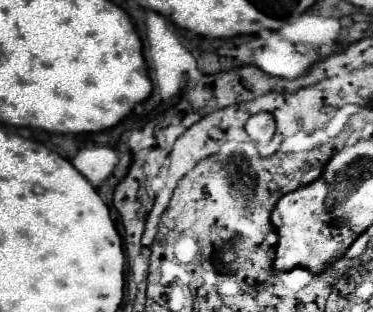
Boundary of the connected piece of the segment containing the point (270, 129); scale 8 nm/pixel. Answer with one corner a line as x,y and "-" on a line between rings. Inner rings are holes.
258,112
250,116
246,122
246,134
258,144
268,144
274,132
276,132
276,122
274,116
270,116
268,112

